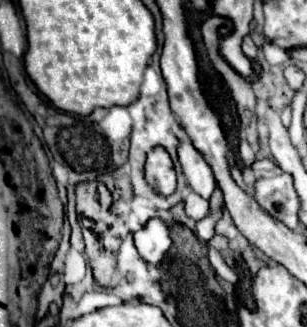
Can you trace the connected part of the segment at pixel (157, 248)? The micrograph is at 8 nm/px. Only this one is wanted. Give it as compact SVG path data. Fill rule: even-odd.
M159 218L149 220L145 224L145 228L141 228L139 232L135 232L135 246L139 250L139 256L147 264L159 266L163 262L163 256L167 254L167 250L171 246L169 228Z

